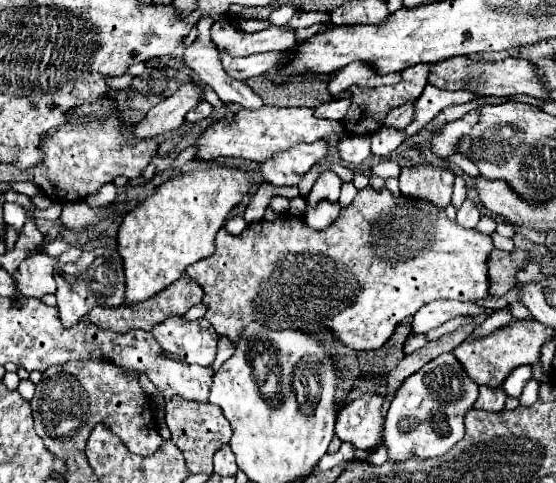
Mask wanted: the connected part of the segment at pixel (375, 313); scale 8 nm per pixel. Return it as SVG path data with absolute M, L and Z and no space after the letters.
M367 188L367 190L361 190L357 194L357 198L353 200L351 206L347 208L341 208L341 214L337 218L337 222L333 222L331 226L327 226L325 230L313 230L309 228L301 216L293 216L289 214L283 214L279 220L275 222L255 222L251 226L247 226L243 230L243 234L239 236L231 236L225 228L221 228L217 232L217 238L215 238L215 254L209 256L209 258L203 258L199 262L195 262L193 266L187 268L187 276L197 282L205 296L203 296L203 304L207 306L207 312L203 318L207 318L207 322L215 328L219 340L221 338L227 338L231 344L237 344L241 340L241 334L243 334L243 328L249 324L249 322L261 322L271 328L271 330L285 330L285 328L299 328L299 330L307 330L309 324L321 324L325 326L327 330L333 332L333 336L337 340L341 340L345 346L353 348L353 350L377 350L381 348L393 334L393 330L409 316L413 316L421 306L425 306L427 302L433 302L433 300L461 300L461 302L475 302L475 300L481 300L487 296L487 290L489 290L489 280L487 280L487 256L489 252L493 250L493 242L491 242L491 236L485 236L485 234L479 234L477 230L467 230L467 228L461 228L457 222L449 220L445 216L445 212L439 212L439 210L433 210L431 206L427 204L421 204L421 202L411 202L411 204L405 204L405 206L397 206L397 208L389 208L389 210L383 210L383 196L381 192L375 192L373 188Z

